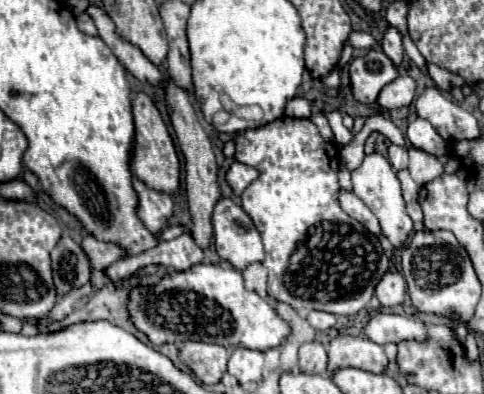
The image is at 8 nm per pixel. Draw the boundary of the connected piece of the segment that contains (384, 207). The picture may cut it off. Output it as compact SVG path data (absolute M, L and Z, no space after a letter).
M376 152L370 156L364 156L364 162L356 170L352 170L352 190L380 220L382 234L392 242L394 248L400 248L414 232L414 222L406 214L406 202L402 198L400 180L396 176L396 170L390 166L390 162Z

